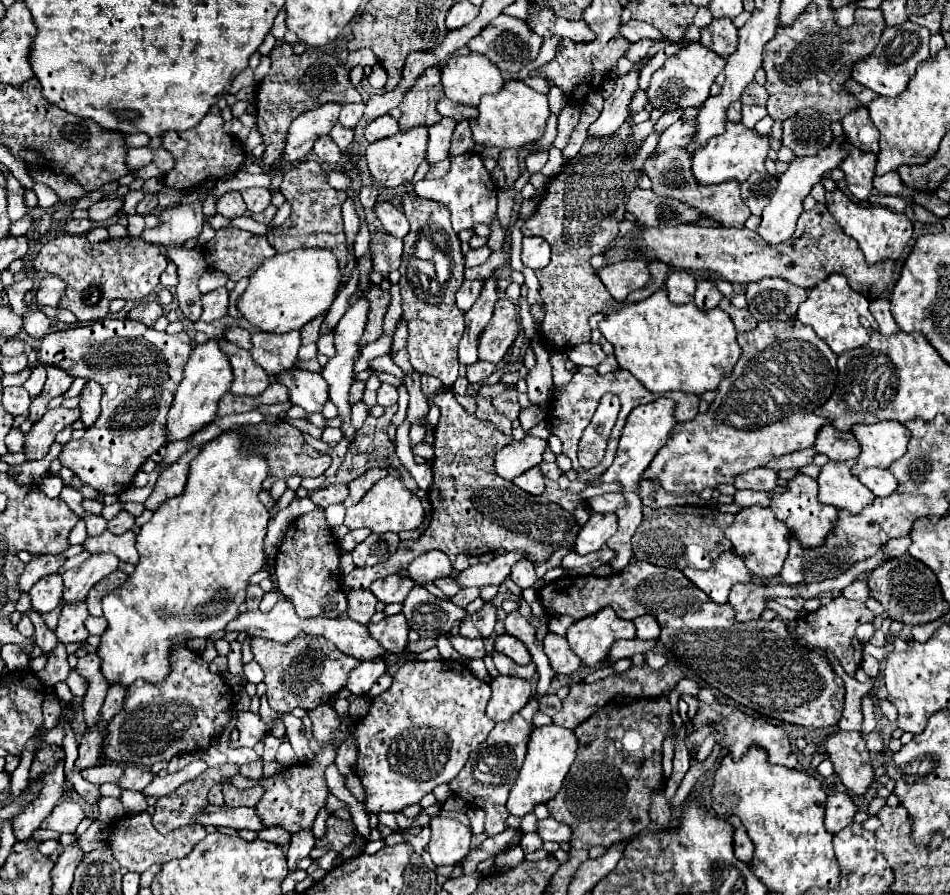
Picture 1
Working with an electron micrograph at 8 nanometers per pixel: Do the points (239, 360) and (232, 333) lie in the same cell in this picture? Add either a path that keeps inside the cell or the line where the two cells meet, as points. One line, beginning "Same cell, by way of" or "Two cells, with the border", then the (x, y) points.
Two cells, with the border (223, 339), (228, 340), (228, 342), (231, 342), (233, 345), (239, 346), (244, 350), (250, 351)

